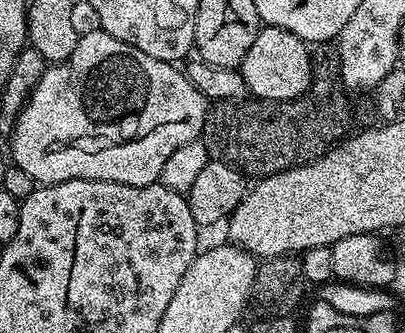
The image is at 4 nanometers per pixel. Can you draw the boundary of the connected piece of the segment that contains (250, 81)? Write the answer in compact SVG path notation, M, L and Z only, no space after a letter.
M265 26L255 42L251 42L251 50L247 50L239 71L249 88L250 97L259 100L297 100L309 91L315 75L315 64L306 41L282 28Z

